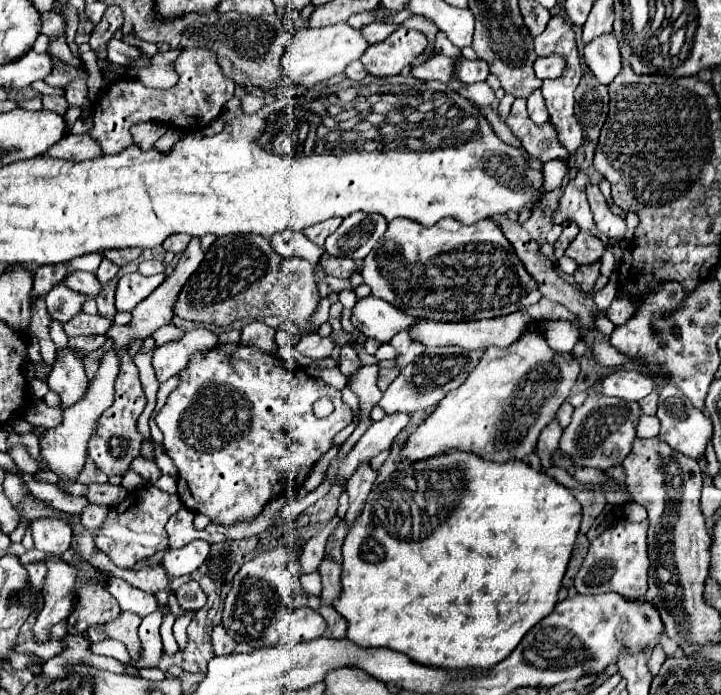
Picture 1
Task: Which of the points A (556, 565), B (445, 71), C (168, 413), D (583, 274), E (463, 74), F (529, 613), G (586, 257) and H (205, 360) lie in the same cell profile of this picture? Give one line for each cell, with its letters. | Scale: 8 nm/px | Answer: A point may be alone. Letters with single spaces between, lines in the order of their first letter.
A F
B
C H
D
E
G

